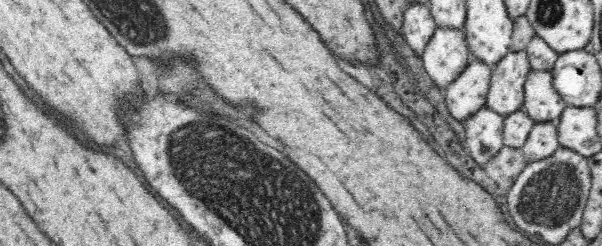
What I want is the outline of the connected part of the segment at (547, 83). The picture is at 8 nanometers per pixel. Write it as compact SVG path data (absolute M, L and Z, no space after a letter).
M530 69L530 73L527 75L527 80L524 84L524 105L523 110L534 120L535 123L551 123L556 124L560 119L563 109L568 104L561 99L559 93L553 87L553 73L552 71L535 71Z

